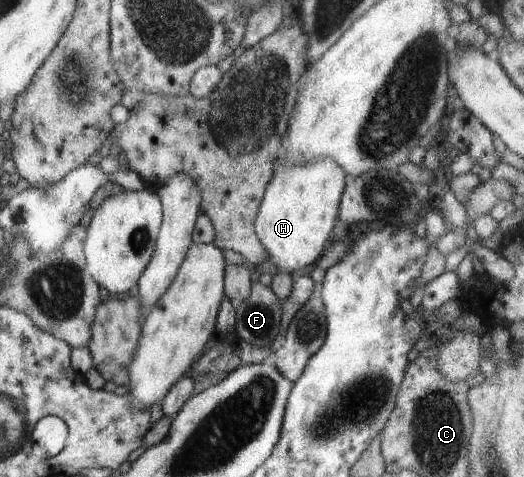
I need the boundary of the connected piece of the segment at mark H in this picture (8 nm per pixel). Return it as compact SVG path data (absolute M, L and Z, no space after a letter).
M279 156L254 223L254 232L267 260L270 259L279 272L296 276L316 266L327 250L325 242L330 240L334 229L345 178L345 172L329 157L305 165L289 165Z

